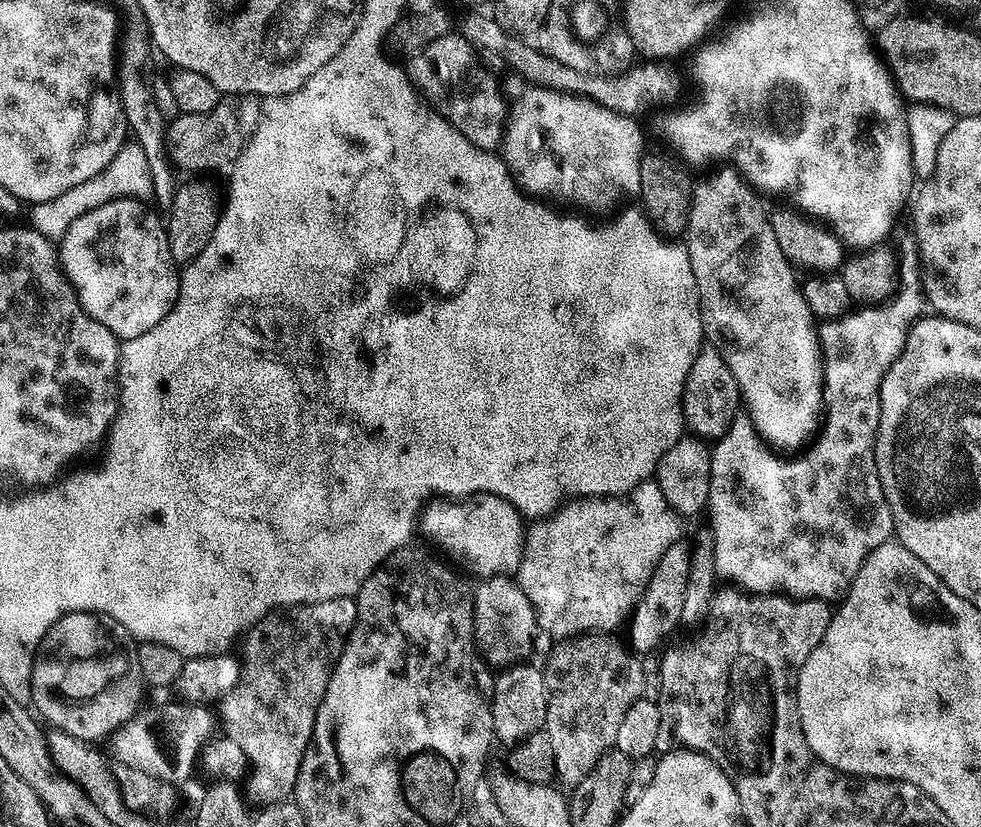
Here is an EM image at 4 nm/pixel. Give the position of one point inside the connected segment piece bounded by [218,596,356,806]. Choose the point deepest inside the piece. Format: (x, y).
(287, 661)

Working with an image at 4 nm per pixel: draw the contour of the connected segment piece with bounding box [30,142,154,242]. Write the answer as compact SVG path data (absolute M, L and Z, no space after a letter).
M126 142L118 150L118 154L114 154L110 166L106 166L106 170L94 174L94 178L86 178L86 182L73 186L71 190L66 190L66 194L54 198L50 202L31 205L30 226L47 240L59 242L66 234L66 230L70 230L70 226L74 226L78 222L78 218L82 218L82 214L86 214L90 210L98 210L98 206L106 206L111 200L127 198L144 202L147 201L147 196L153 195L153 192L150 166L142 146L135 142Z

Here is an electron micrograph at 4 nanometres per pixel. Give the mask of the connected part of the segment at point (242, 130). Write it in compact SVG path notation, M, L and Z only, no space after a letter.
M225 95L206 114L183 113L170 124L170 160L177 169L192 174L231 169L260 125L262 104L255 96Z

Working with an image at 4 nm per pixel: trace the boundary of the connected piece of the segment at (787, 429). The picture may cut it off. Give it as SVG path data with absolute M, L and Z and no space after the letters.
M730 168L720 171L724 172L693 187L686 233L688 257L700 299L704 338L720 353L726 366L730 366L730 374L734 374L738 382L746 412L748 408L747 419L760 433L765 444L776 450L803 449L817 435L826 408L824 358L818 324L804 297L803 287L799 283L796 285L797 269L792 267L786 254L782 254L778 238L774 238L769 213L764 213L759 198L748 189L751 187L747 183L742 182L738 172Z

